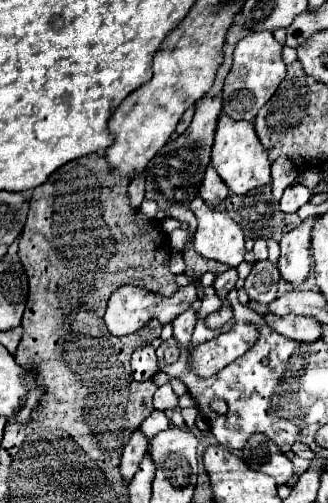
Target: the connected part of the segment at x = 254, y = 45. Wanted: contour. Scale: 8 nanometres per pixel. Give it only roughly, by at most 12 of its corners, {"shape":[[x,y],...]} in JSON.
{"shape":[[270,32],[242,38],[224,80],[224,114],[254,120],[286,76]]}

